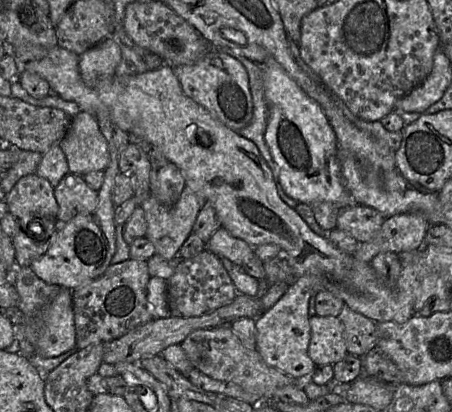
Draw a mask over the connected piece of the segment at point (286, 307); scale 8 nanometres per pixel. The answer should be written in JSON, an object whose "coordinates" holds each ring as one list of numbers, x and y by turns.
{"coordinates":[[304,275,289,285,284,295,272,308,255,319,257,350,263,360,272,367,298,379,307,379,316,364,308,354,311,339,309,300,323,290,322,281,313,275]]}

